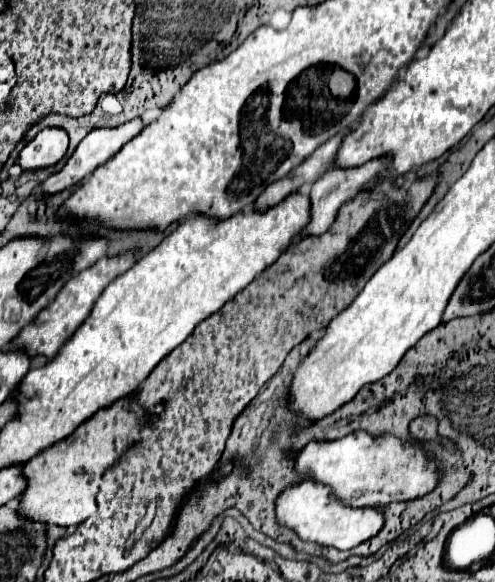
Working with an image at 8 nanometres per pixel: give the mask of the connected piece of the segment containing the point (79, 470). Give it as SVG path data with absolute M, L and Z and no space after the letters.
M134 396L118 400L114 406L100 410L90 420L80 424L76 432L50 446L36 458L32 458L24 468L26 488L18 496L16 512L30 522L42 522L48 526L78 526L96 512L96 494L102 476L120 458L128 446L138 438L134 434L134 422L142 428L148 422L146 414L134 414Z

